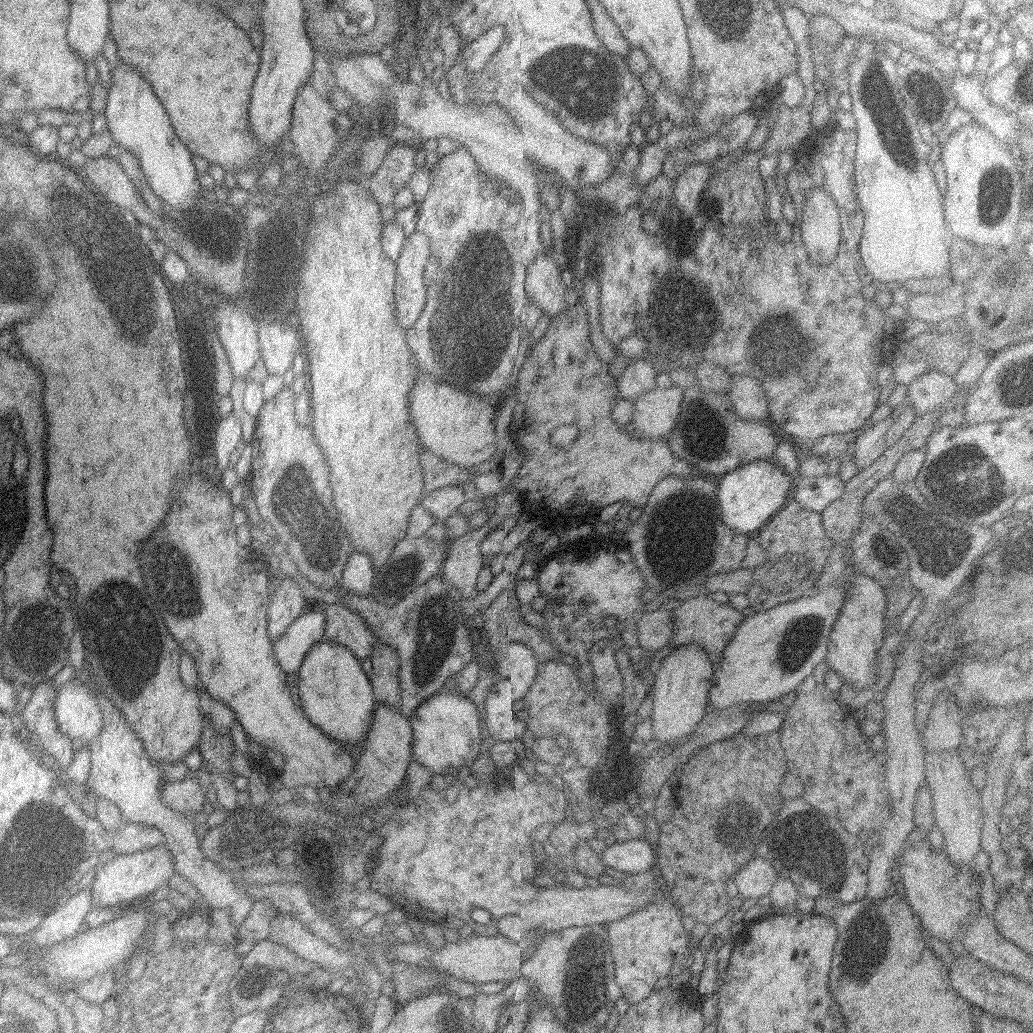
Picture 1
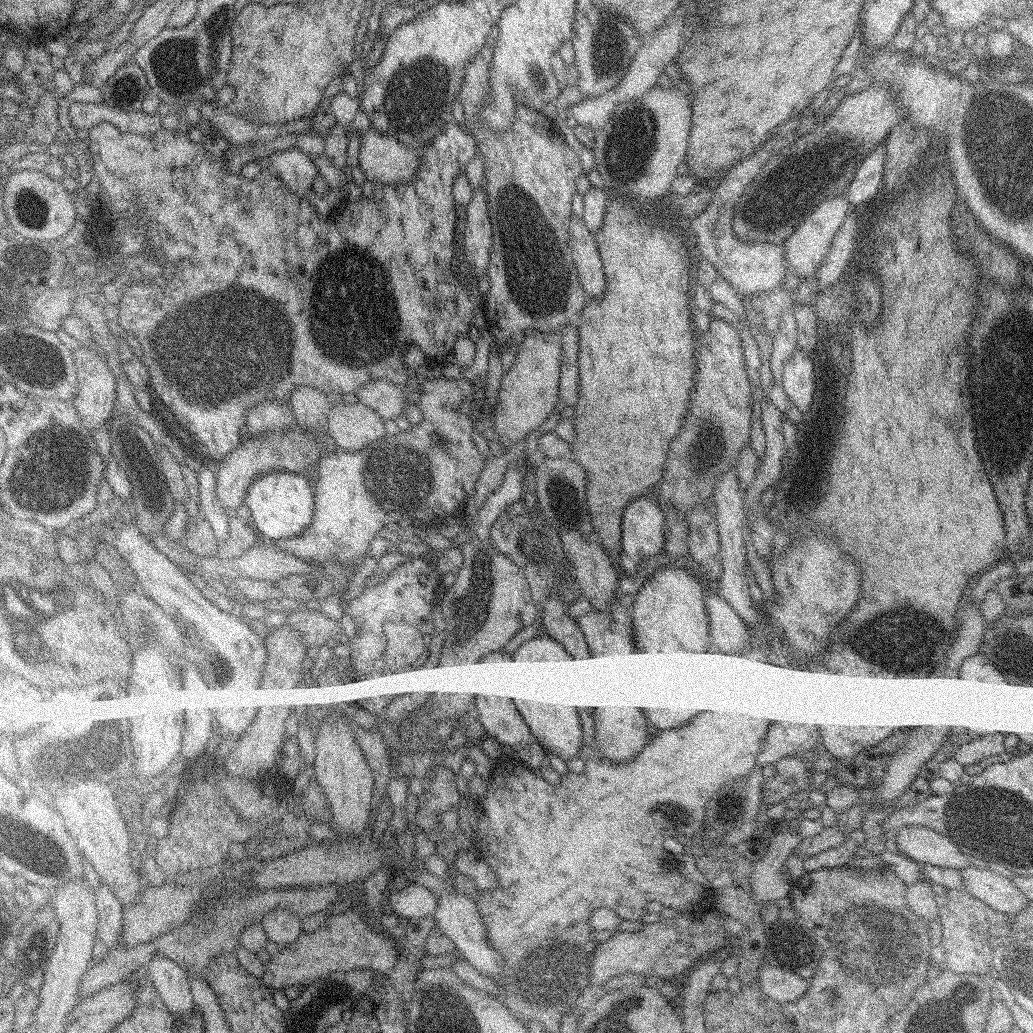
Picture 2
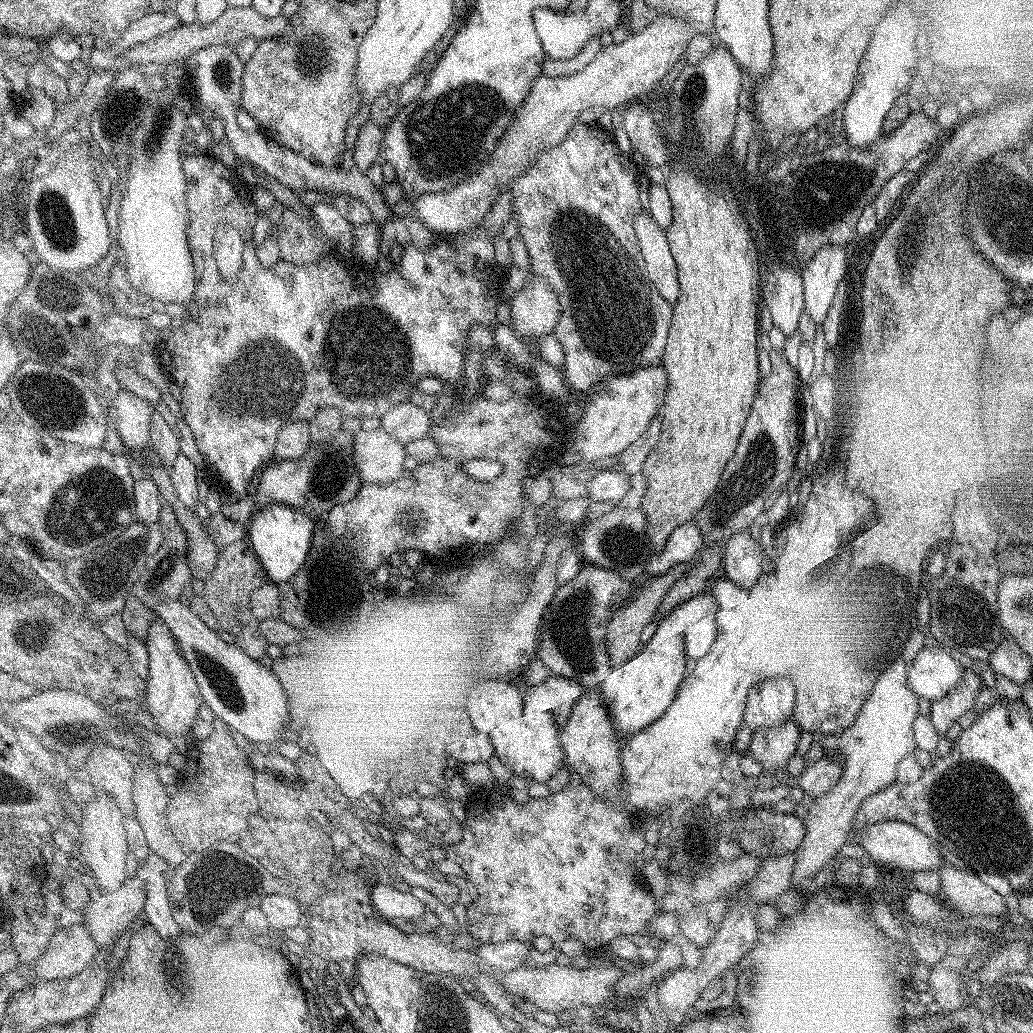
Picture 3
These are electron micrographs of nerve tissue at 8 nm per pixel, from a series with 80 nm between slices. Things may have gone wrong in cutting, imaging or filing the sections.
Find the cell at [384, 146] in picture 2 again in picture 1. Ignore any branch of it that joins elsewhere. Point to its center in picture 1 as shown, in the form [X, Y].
[486, 130]

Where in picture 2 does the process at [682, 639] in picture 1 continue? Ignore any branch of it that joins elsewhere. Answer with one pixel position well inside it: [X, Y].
[257, 751]

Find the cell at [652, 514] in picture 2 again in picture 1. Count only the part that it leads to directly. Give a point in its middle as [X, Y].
[358, 576]

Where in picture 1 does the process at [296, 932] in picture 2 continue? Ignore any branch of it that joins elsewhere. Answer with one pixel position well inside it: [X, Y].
[757, 879]

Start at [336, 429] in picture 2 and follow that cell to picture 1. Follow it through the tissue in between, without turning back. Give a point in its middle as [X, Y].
[657, 413]

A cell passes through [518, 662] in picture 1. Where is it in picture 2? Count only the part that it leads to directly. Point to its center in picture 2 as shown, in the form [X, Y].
[493, 707]

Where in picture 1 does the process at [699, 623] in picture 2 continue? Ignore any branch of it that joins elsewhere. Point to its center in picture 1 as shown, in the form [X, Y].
[336, 692]

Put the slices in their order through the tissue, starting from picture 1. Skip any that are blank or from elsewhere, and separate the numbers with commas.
1, 3, 2

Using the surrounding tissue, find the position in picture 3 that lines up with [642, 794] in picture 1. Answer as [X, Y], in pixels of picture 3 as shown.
[367, 845]

